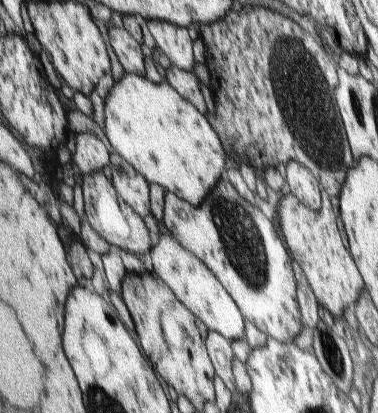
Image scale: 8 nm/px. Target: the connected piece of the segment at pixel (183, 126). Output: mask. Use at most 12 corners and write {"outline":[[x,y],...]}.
{"outline":[[125,73],[104,131],[148,184],[200,206],[225,172],[211,122]]}

